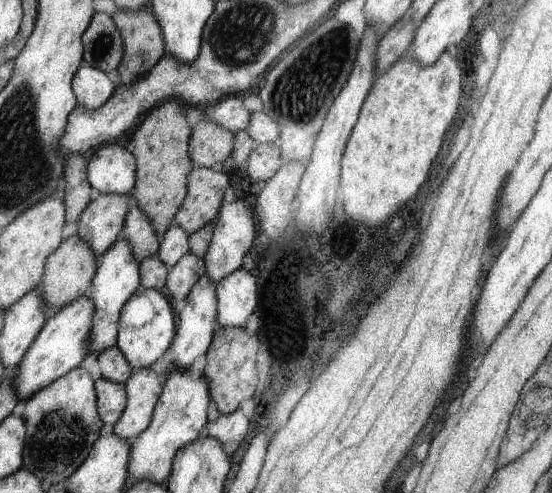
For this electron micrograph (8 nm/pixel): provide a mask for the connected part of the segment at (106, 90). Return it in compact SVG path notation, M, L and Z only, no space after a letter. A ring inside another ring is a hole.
M83 64L73 80L75 96L81 108L102 107L115 95L115 87L104 70Z

